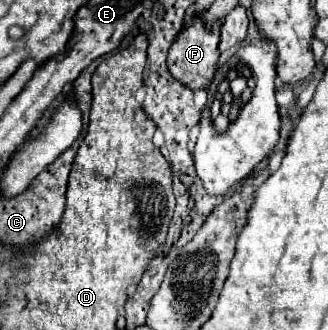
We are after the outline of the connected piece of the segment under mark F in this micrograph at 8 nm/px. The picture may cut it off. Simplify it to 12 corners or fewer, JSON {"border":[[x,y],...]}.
{"border":[[189,19],[167,55],[173,79],[207,89],[219,61],[219,21]]}

